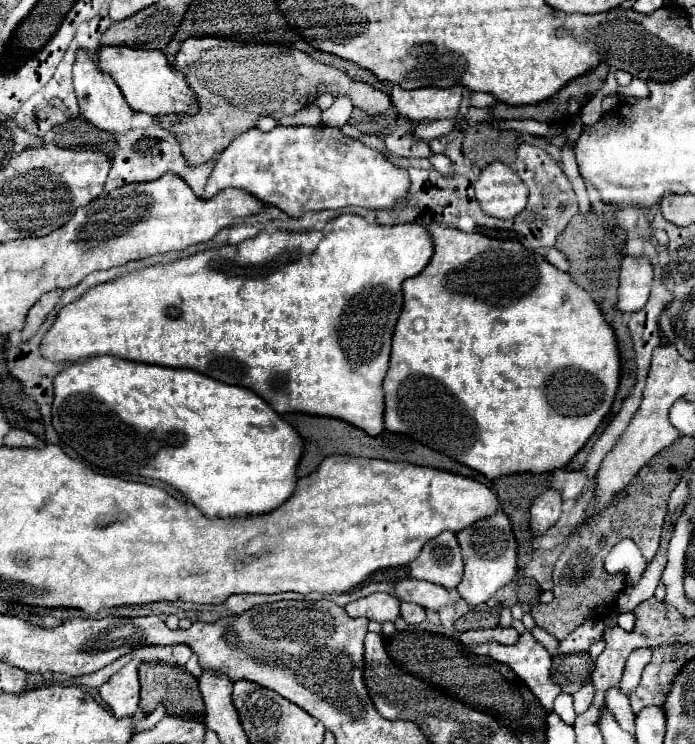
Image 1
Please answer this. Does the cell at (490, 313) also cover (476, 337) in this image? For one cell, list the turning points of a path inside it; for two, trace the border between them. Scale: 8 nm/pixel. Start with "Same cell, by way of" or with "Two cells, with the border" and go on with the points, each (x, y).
Same cell, by way of (481, 325)

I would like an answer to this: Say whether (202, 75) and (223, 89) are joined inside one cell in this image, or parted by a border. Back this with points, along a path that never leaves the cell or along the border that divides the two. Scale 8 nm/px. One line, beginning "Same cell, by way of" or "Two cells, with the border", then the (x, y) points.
Same cell, by way of (215, 77)

